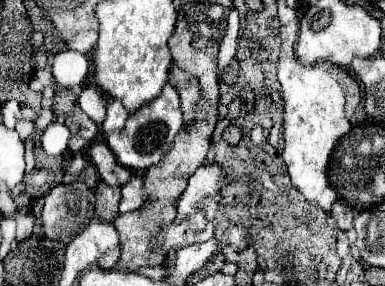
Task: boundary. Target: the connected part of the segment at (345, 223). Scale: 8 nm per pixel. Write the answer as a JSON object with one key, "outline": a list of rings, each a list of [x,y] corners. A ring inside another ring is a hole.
{"outline":[[[337,201],[337,203],[333,205],[331,217],[335,219],[335,223],[337,223],[337,227],[339,227],[341,231],[351,231],[351,229],[353,229],[353,219],[355,219],[355,215],[353,215],[353,211],[351,211],[345,203]]]}

